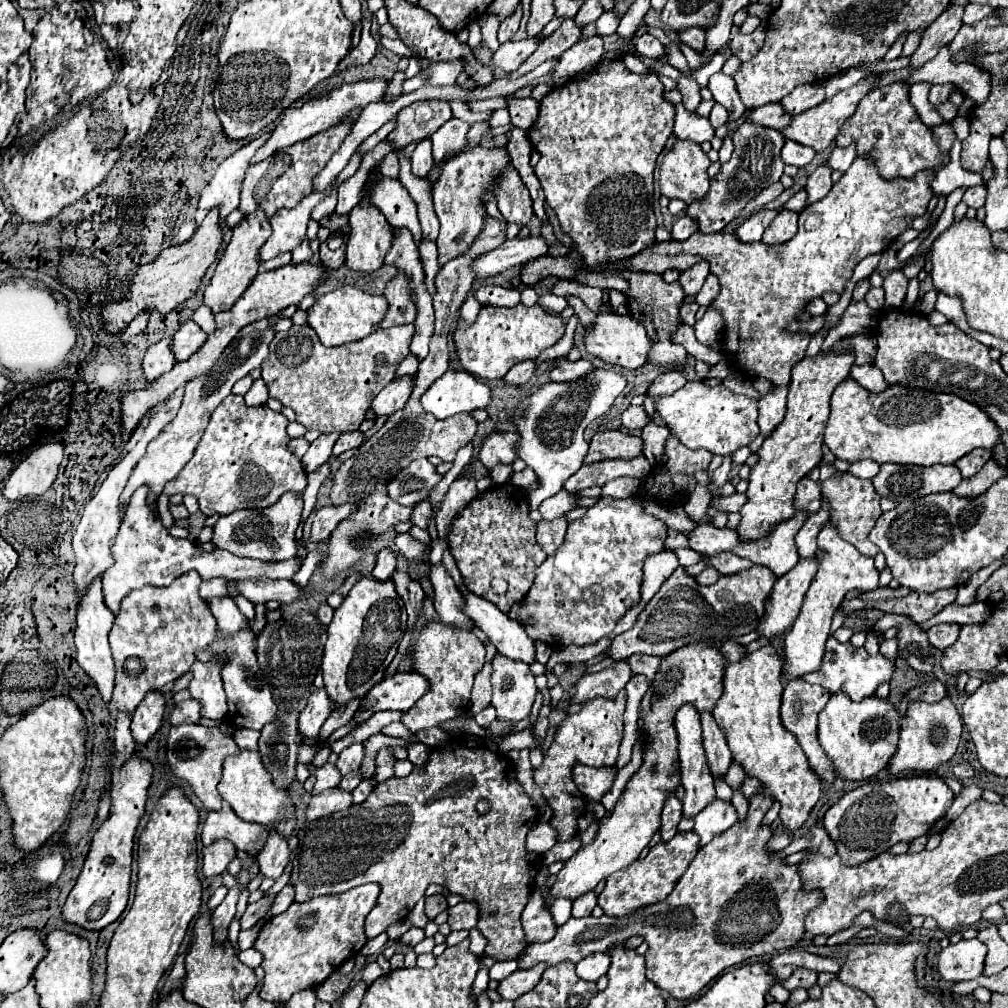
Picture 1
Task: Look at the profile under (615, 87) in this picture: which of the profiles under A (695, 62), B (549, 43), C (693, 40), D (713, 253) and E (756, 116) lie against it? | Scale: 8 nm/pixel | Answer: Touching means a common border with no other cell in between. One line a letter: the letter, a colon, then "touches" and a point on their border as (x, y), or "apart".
A: apart
B: apart
C: apart
D: touches (639, 251)
E: apart

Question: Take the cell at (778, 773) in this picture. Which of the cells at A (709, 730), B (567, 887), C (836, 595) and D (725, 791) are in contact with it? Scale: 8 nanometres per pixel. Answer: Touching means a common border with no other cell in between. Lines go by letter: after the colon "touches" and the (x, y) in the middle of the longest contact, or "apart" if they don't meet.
A: touches (724, 733)
B: touches (722, 686)
C: touches (782, 668)
D: apart

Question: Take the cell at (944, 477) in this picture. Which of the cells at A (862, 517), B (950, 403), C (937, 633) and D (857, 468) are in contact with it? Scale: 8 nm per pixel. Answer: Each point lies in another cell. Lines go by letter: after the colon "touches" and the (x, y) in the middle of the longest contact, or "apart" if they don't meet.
A: touches (874, 488)
B: touches (916, 464)
C: apart
D: touches (877, 473)

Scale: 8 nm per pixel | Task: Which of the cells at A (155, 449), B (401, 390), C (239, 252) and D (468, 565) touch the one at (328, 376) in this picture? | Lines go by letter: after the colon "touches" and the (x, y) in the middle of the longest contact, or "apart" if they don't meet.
A: touches (269, 349)
B: touches (380, 390)
C: apart
D: apart

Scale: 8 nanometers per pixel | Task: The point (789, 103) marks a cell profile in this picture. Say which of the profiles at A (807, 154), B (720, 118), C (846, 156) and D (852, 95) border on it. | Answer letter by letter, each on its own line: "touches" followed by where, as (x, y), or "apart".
A: apart
B: apart
C: apart
D: touches (810, 108)

